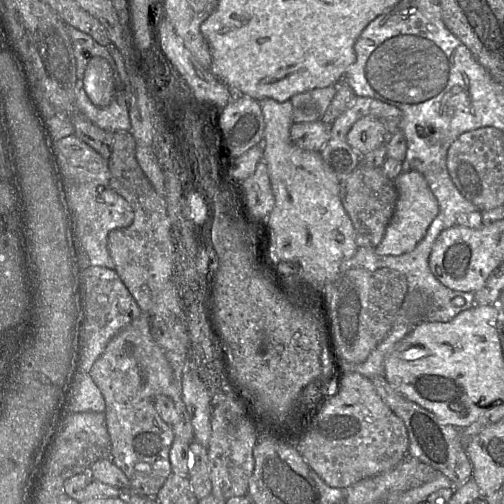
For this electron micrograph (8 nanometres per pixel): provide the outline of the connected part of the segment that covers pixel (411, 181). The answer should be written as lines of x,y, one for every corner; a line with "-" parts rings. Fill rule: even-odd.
402,172
393,181
398,192
398,200
385,235
374,249
378,255
399,256
414,250
439,213
438,201
430,190
427,180
420,172

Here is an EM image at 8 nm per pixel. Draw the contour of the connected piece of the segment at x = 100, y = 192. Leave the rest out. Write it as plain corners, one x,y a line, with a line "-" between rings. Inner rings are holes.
48,100
37,102
40,119
48,126
55,142
55,163
67,207
75,224
76,241
87,254
91,265
115,268
109,253
108,234
114,229
129,226
134,218
130,204
110,187
110,172
103,157
74,135
74,126
64,112
57,112

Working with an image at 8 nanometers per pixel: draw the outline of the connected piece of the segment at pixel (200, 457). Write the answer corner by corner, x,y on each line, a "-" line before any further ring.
194,440
190,444
190,485
195,497
200,500
212,493
208,449

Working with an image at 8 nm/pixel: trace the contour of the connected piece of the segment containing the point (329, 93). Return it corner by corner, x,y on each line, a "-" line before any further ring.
328,86
294,95
290,99
293,123
321,121
335,93
335,87

